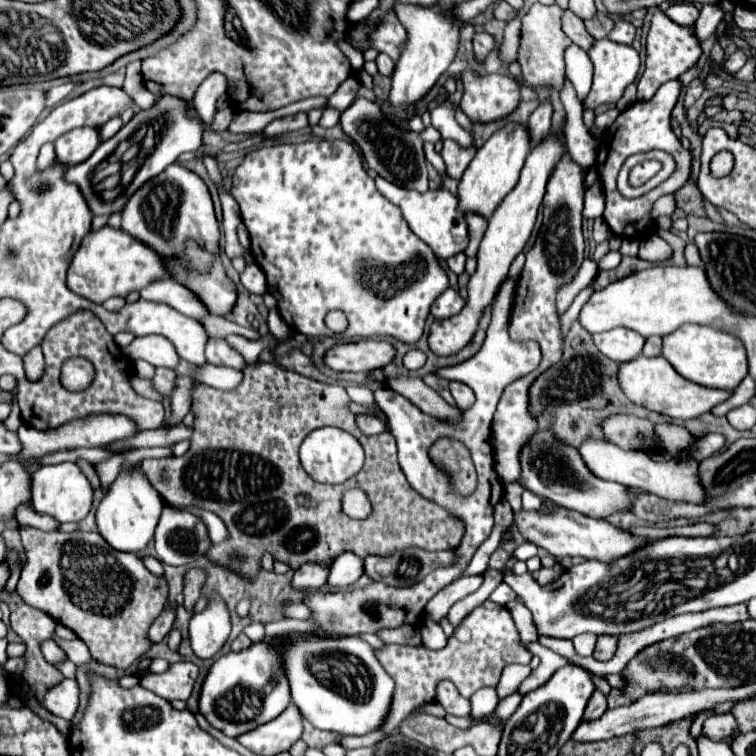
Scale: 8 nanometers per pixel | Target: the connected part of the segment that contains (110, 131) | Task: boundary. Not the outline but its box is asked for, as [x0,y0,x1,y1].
[102,115,122,139]

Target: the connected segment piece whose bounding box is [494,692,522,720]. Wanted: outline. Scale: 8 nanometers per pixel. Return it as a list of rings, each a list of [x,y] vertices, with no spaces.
[[[515,692],[500,700],[494,710],[494,713],[496,713],[496,715],[500,715],[500,719],[507,720],[516,711],[521,701],[522,696],[518,692]]]

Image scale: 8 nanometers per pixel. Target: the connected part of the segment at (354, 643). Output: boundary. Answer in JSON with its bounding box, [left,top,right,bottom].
[280,633,394,735]

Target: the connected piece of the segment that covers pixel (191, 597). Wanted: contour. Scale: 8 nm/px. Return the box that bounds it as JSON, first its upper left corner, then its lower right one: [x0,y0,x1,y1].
[184,569,206,613]

